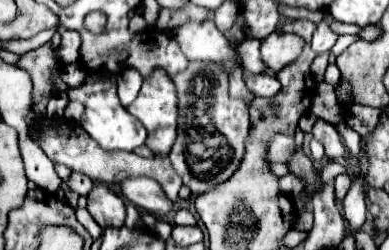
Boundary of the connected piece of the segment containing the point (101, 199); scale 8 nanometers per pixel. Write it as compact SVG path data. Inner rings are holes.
M95 183L93 191L87 195L87 201L87 211L101 227L123 227L125 201L105 183Z

